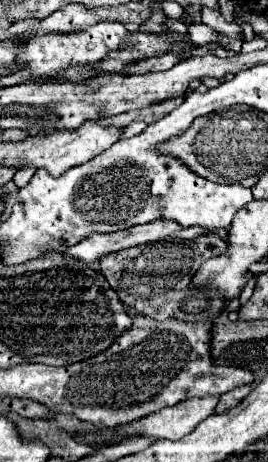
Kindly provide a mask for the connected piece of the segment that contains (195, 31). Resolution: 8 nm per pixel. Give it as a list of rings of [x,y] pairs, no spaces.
[[[189,23],[187,24],[187,28],[190,34],[190,40],[196,46],[206,45],[210,42],[210,40],[218,40],[218,44],[220,44],[220,39],[219,36],[217,36],[217,32],[203,23]]]

